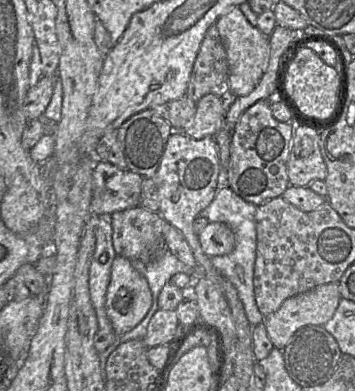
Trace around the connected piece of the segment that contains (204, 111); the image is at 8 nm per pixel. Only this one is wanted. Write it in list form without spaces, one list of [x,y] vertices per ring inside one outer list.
[[[231,92],[227,97],[206,94],[196,102],[196,111],[191,125],[183,133],[194,139],[213,136],[225,127],[225,115],[229,104],[238,96]]]

